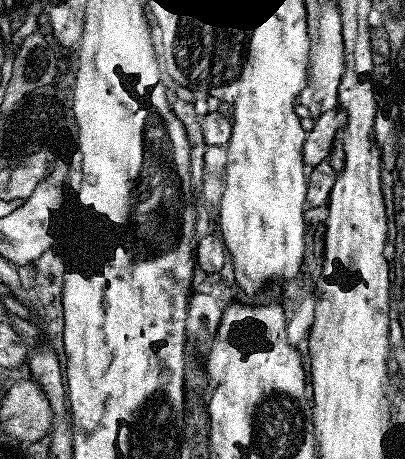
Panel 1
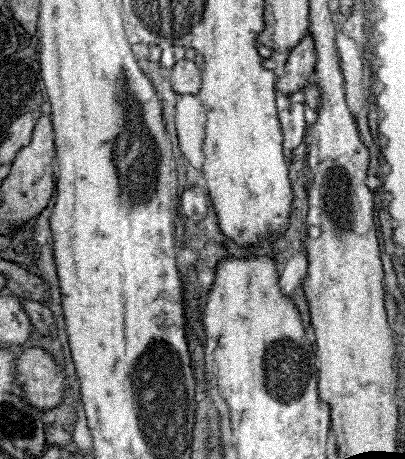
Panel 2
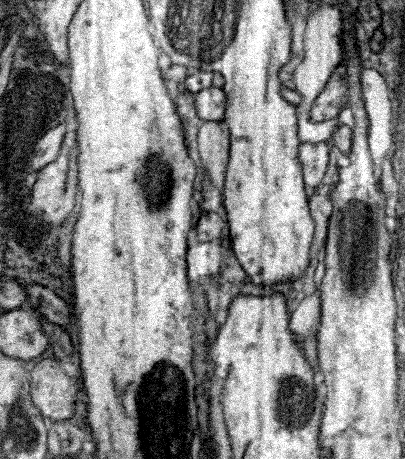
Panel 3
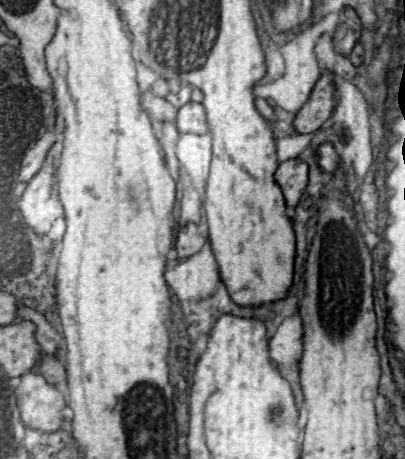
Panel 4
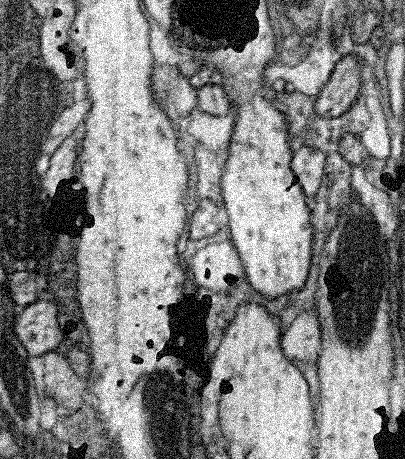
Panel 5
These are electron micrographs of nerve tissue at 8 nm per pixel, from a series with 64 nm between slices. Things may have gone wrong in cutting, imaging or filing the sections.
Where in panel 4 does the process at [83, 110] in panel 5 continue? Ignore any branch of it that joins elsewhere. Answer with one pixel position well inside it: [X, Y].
[31, 165]

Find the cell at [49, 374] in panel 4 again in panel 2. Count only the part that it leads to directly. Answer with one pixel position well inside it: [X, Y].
[43, 319]

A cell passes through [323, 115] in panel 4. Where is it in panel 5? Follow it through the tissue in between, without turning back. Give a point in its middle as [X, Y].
[344, 87]

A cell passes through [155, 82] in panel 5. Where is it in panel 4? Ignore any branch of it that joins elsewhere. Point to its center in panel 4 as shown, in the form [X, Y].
[160, 110]

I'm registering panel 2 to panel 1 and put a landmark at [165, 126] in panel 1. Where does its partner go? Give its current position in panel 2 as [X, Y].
[134, 84]

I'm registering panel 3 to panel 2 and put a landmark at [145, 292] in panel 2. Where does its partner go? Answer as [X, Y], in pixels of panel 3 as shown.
[158, 316]

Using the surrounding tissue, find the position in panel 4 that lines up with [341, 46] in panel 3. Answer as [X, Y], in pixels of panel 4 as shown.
[321, 61]

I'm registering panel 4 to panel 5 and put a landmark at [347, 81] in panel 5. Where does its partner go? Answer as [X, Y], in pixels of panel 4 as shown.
[327, 96]

